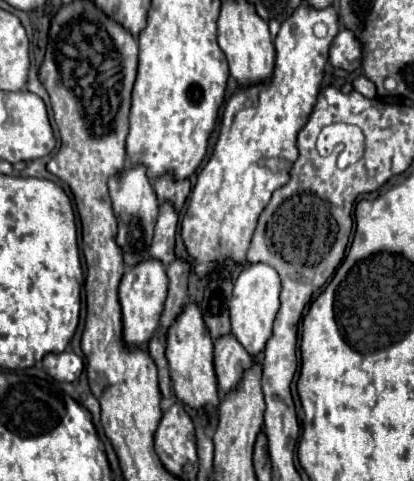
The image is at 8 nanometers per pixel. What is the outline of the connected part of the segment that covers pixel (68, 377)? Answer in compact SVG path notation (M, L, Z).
M65 350L61 354L47 354L43 358L43 368L59 382L73 382L83 372L83 360L75 352Z

